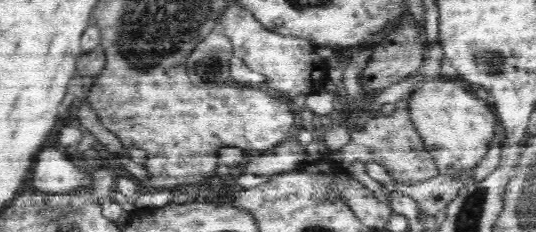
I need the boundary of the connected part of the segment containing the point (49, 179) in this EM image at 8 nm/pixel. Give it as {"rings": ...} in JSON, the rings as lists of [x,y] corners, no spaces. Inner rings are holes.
{"rings":[[[46,148],[38,154],[38,164],[34,164],[34,176],[30,176],[30,182],[40,190],[48,194],[74,194],[82,187],[92,187],[92,173],[82,170],[72,162],[71,158],[64,158],[56,148]]]}

